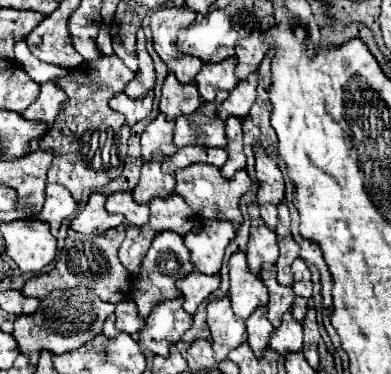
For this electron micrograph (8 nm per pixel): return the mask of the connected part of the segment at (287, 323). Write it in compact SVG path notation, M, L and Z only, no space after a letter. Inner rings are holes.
M287 313L281 321L281 325L273 331L273 339L269 339L269 347L281 355L301 351L303 347L303 329L301 323L293 319L291 313Z

